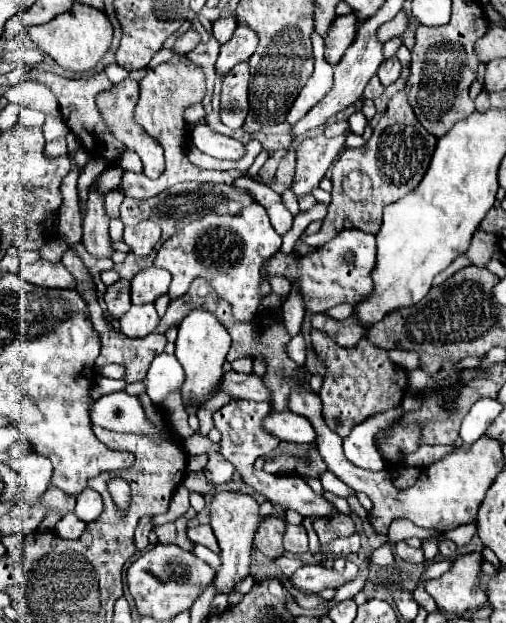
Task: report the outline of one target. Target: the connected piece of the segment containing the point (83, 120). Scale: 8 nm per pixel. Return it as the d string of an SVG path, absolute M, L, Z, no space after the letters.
M31 68L23 74L23 80L35 80L35 82L41 82L41 84L51 88L51 92L59 100L59 108L61 108L61 116L63 116L65 124L79 138L83 148L87 148L91 152L91 140L95 140L95 144L109 144L109 148L95 148L97 156L101 156L109 164L115 164L121 158L121 154L125 152L125 146L119 144L115 140L115 136L111 136L109 128L103 124L103 118L101 118L101 114L95 106L95 96L99 92L105 92L112 87L112 82L105 76L105 72L99 72L99 74L93 74L93 76L87 76L87 78L73 78L71 80L71 78L63 78L59 74L53 74L53 72L45 72L41 68Z

